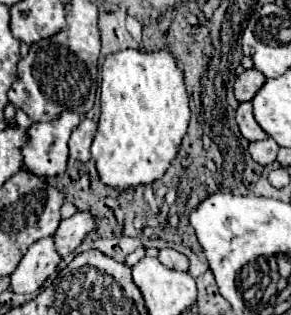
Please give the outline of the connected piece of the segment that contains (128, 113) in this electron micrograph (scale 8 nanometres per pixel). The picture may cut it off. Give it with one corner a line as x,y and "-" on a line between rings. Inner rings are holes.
121,49
105,57
101,67
101,117
99,129
91,145
91,157
97,163
99,177
105,185
115,189
129,189
135,185
147,185
163,177
169,169
183,135
187,133
191,119
189,91
185,87
185,73
179,67
177,57
167,49
139,51

